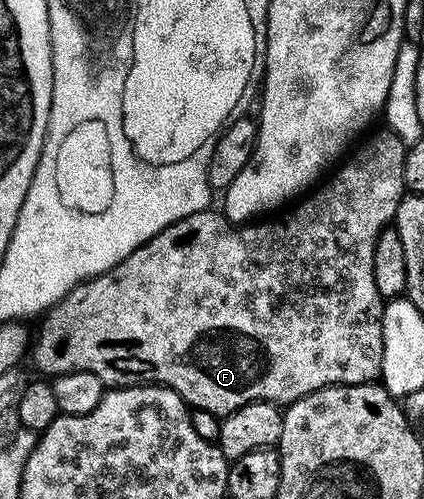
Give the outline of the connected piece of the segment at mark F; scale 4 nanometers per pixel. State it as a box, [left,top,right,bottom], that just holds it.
[28,132,407,416]

